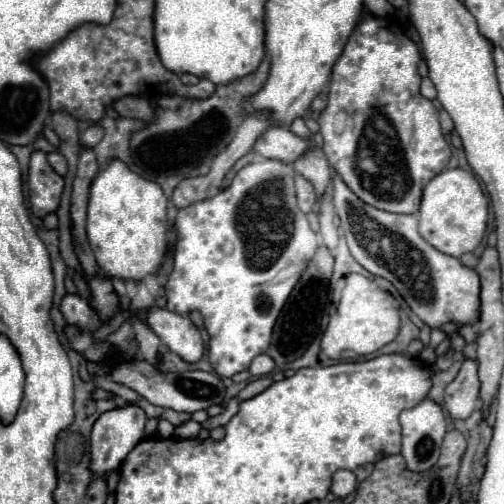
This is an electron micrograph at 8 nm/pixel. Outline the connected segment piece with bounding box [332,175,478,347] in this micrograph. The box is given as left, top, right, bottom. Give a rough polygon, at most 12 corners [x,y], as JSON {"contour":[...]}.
{"contour":[[334,175],[352,257],[432,329],[474,323],[478,273]]}

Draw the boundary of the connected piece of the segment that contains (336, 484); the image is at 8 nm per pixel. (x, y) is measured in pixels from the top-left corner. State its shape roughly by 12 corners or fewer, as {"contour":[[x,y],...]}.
{"contour":[[352,471],[332,475],[332,493],[340,499],[356,489]]}

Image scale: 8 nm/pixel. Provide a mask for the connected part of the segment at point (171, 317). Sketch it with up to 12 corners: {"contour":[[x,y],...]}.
{"contour":[[152,307],[146,321],[186,363],[204,357],[188,315]]}

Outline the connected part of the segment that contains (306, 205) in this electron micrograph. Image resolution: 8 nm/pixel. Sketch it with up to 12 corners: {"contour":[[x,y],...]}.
{"contour":[[296,175],[296,199],[302,213],[310,213],[318,199],[314,187]]}

